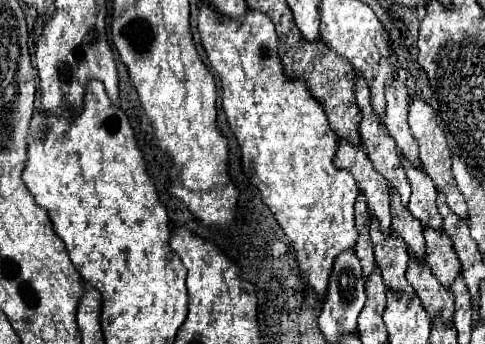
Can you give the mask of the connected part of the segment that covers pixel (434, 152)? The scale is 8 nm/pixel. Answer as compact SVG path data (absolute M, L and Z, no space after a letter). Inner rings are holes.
M412 95L412 97L410 97L408 125L410 125L414 137L416 137L418 143L420 143L420 161L422 161L422 167L424 167L426 175L430 175L430 179L434 181L434 185L436 185L440 191L446 193L446 203L448 203L448 207L450 207L456 215L468 219L464 195L458 191L456 181L454 181L454 175L452 175L452 171L450 171L450 149L448 149L448 143L446 143L446 135L444 135L444 131L442 131L442 129L438 127L438 123L436 123L436 113L434 113L434 109L432 109L426 101L422 101L418 95Z

